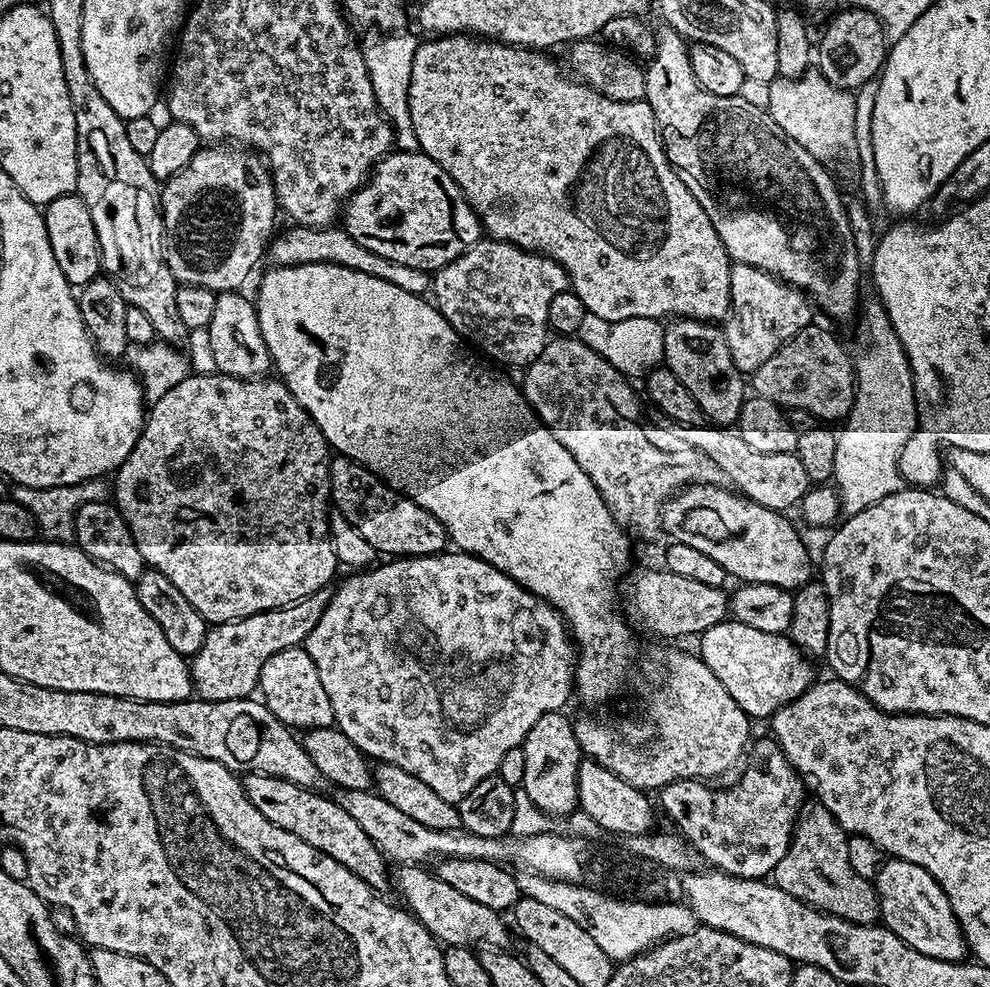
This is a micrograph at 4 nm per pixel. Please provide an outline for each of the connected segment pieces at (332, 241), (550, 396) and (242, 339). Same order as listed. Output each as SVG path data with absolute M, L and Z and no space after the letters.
M301 224L288 226L284 233L277 235L270 244L270 260L273 265L281 268L292 268L295 264L311 264L313 262L331 262L338 266L346 266L350 270L358 270L362 274L370 274L374 278L382 278L386 282L394 282L394 286L402 286L402 290L410 290L424 294L430 288L429 273L402 266L398 262L390 262L370 250L366 246L358 246L354 238L345 232L343 227L329 226L326 228L307 228Z
M560 336L549 339L542 354L526 368L522 381L522 391L528 404L532 407L541 424L546 425L550 434L570 450L574 462L590 474L590 482L602 494L606 506L612 511L612 517L625 529L637 532L640 536L652 540L656 531L661 531L660 512L665 502L675 496L682 488L690 484L725 483L722 470L692 448L667 452L659 448L648 437L646 429L640 425L640 400L623 372L619 372L601 354L584 345L579 338Z
M243 291L222 292L214 302L214 314L206 329L208 352L212 355L211 367L224 376L243 380L258 380L269 375L272 359L258 326L255 303L244 297Z

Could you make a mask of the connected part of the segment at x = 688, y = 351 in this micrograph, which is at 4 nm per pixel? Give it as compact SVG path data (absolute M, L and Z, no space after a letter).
M676 318L665 327L665 350L663 363L694 394L705 417L716 426L732 426L739 421L740 411L746 399L745 373L734 366L730 346L723 331L707 320Z

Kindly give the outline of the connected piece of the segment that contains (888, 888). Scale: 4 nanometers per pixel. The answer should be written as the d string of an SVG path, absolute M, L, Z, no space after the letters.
M888 858L880 865L880 872L874 881L876 897L880 900L880 913L883 927L890 929L902 942L906 942L914 950L926 954L935 960L963 961L969 955L970 949L964 939L964 931L960 928L958 918L938 882L922 866L914 866L914 862Z

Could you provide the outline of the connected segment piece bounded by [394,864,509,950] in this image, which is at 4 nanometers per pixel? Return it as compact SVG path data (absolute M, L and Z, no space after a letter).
M402 864L395 869L394 888L395 884L400 891L399 899L437 941L448 946L484 944L480 946L487 946L492 950L504 950L509 947L508 928L504 925L505 917L490 910L490 906L482 906L482 902L465 898L460 891L451 888L450 882L442 882L442 878L436 875L435 871L418 864Z

